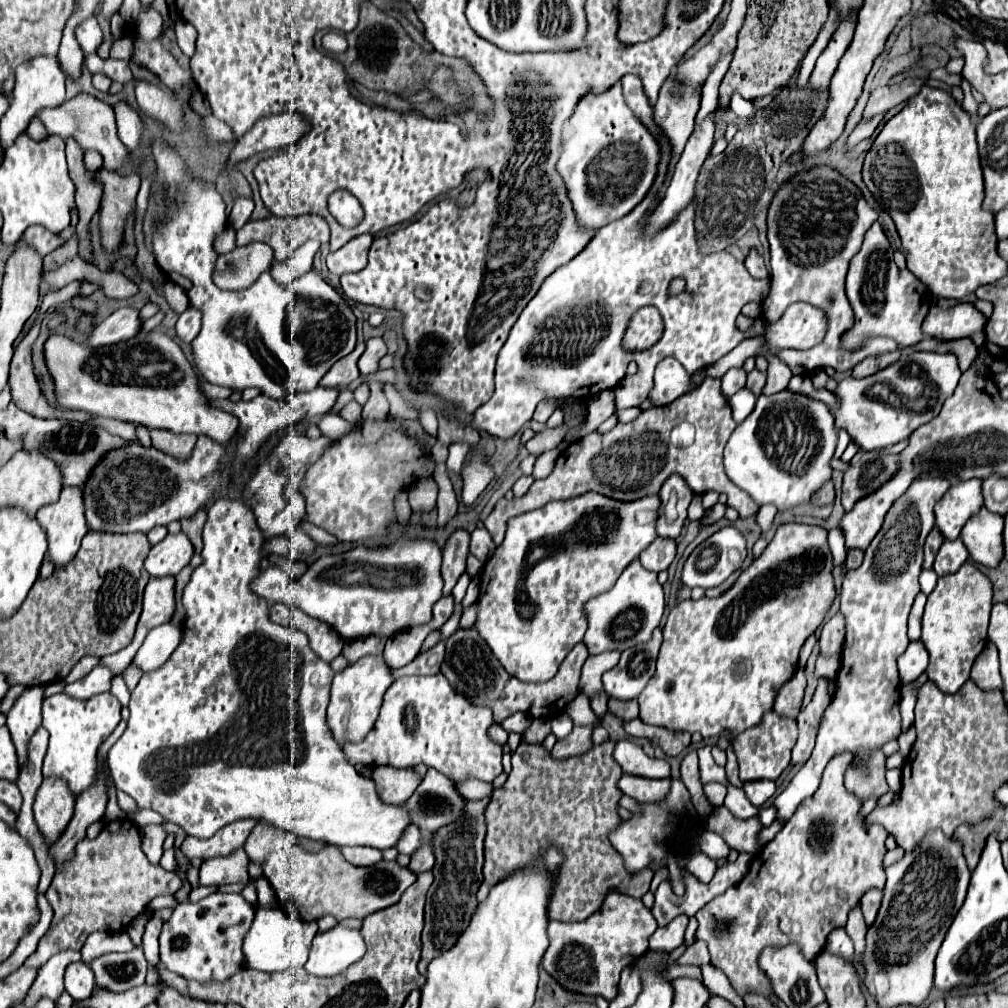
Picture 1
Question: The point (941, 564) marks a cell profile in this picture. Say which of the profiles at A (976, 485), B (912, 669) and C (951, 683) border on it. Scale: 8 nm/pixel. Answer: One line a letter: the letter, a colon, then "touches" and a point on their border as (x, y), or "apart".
A: touches (951, 539)
B: apart
C: touches (954, 572)

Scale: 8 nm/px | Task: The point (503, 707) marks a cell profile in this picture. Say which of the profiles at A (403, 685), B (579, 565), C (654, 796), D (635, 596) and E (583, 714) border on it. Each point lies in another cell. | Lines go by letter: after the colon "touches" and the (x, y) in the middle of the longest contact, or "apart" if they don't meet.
A: touches (465, 697)
B: touches (513, 675)
C: apart
D: touches (586, 647)
E: touches (570, 702)

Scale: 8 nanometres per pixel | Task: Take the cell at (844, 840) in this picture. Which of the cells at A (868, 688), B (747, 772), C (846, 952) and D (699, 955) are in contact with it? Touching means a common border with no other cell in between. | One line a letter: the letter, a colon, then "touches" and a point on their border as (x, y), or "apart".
A: touches (819, 783)
B: apart
C: touches (829, 933)
D: touches (707, 949)

